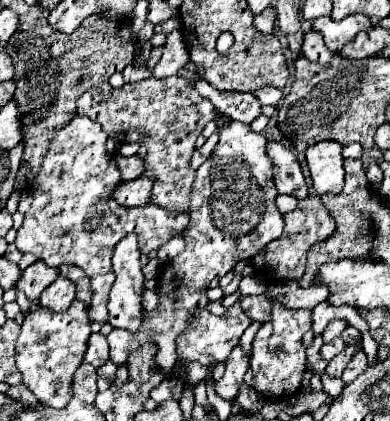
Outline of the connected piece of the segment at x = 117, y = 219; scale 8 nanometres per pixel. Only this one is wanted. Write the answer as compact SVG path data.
M74 116L50 142L50 148L40 164L40 170L32 182L32 194L34 202L30 210L24 216L24 224L18 228L16 236L16 246L20 252L30 252L38 260L42 260L48 266L60 266L60 264L76 264L80 266L92 280L94 296L92 304L88 308L88 314L92 322L108 322L108 290L114 282L114 272L112 272L112 254L114 246L128 234L136 232L139 250L141 253L148 254L152 250L159 250L170 238L176 234L182 234L188 228L190 216L188 212L176 212L176 210L166 210L154 204L148 204L144 208L128 208L118 204L112 198L112 192L120 186L120 170L114 162L114 156L106 152L106 140L108 136L102 132L98 122L92 122L86 116Z

